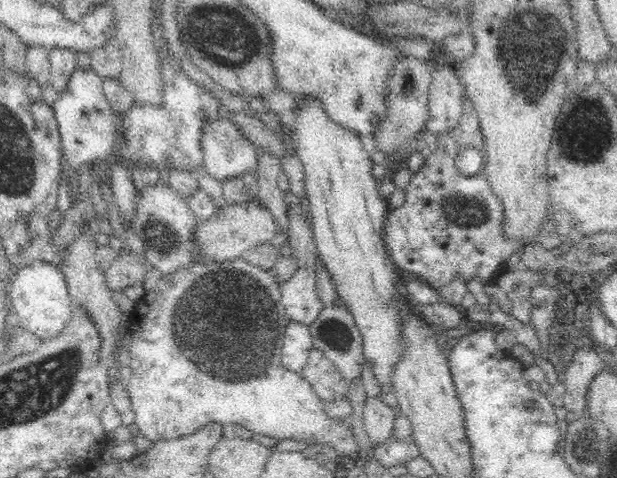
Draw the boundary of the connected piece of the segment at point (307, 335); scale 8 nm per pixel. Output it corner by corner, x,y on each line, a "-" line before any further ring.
290,320
282,342
282,365
290,371
300,373
306,365
312,348
314,347
310,328

